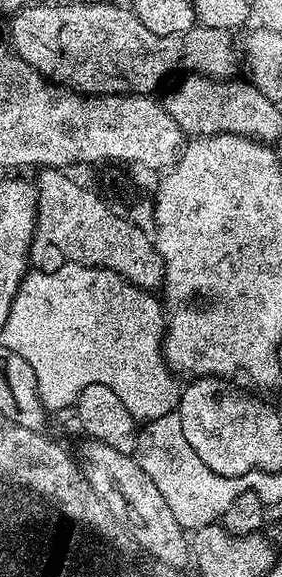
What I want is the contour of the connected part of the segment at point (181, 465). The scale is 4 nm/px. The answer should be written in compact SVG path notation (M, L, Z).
M177 415L145 423L137 431L132 454L142 472L162 493L163 500L174 512L175 520L187 531L217 523L239 494L235 479L214 473L192 448L185 446Z

